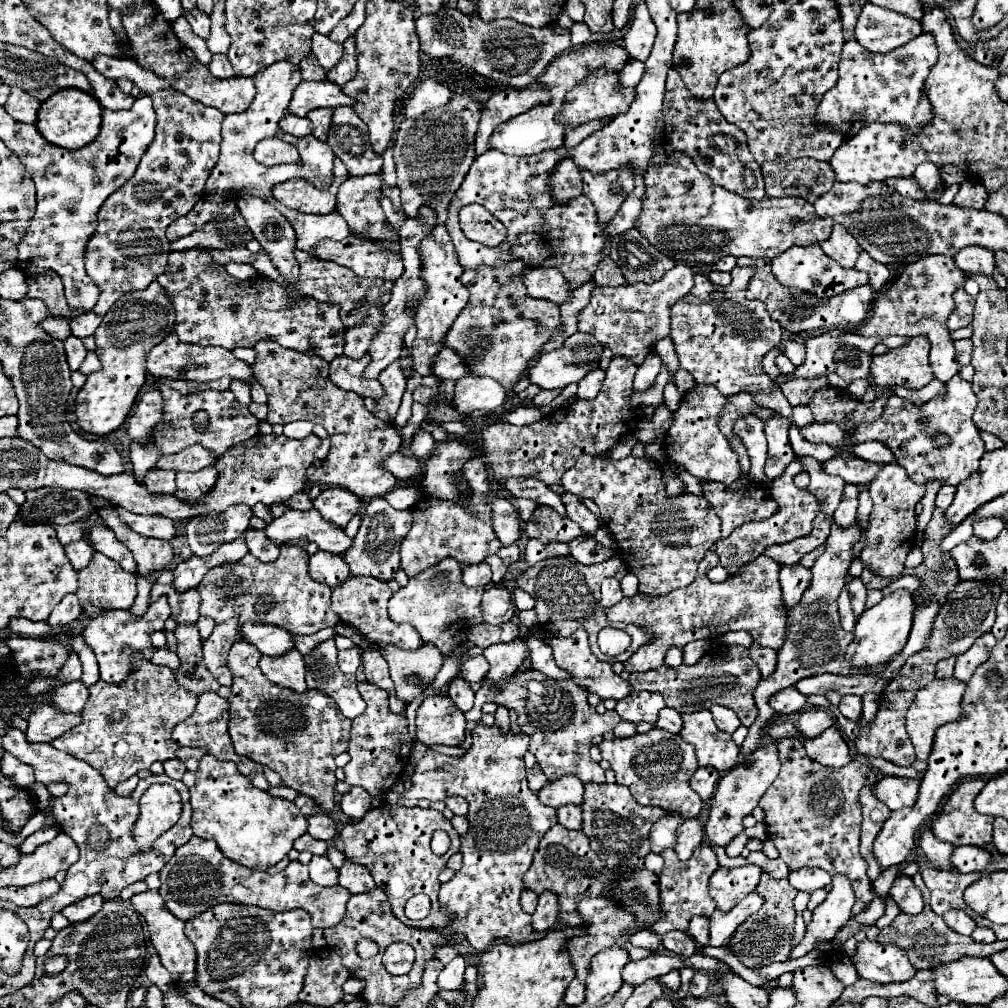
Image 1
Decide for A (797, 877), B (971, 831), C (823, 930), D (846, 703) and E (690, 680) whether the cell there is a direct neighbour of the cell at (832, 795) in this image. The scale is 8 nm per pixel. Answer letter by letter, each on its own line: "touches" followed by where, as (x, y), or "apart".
A: touches (813, 866)
B: apart
C: touches (849, 882)
D: apart
E: apart

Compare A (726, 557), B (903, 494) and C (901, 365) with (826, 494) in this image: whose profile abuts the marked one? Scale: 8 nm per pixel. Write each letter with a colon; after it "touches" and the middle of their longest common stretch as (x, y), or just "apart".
A: touches (815, 497)
B: apart
C: apart

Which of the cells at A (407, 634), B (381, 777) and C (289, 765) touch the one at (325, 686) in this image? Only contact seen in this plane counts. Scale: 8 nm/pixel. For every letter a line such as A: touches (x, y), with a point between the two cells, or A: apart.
A: apart
B: touches (362, 699)
C: touches (333, 700)

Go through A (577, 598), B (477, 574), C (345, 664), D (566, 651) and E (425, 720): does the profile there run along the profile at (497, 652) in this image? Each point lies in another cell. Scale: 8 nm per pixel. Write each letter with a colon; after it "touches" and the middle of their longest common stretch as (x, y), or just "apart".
A: apart
B: apart
C: apart
D: apart
E: apart

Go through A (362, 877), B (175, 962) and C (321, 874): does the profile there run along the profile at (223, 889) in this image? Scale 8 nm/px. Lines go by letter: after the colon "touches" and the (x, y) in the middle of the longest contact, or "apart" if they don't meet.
A: touches (345, 888)
B: touches (168, 908)
C: touches (316, 883)

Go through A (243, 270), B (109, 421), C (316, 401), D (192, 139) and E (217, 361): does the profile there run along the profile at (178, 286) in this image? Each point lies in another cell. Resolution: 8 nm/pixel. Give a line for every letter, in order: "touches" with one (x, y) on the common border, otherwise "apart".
A: touches (235, 277)
B: touches (170, 303)
C: touches (292, 350)
D: touches (165, 267)
E: touches (201, 345)

